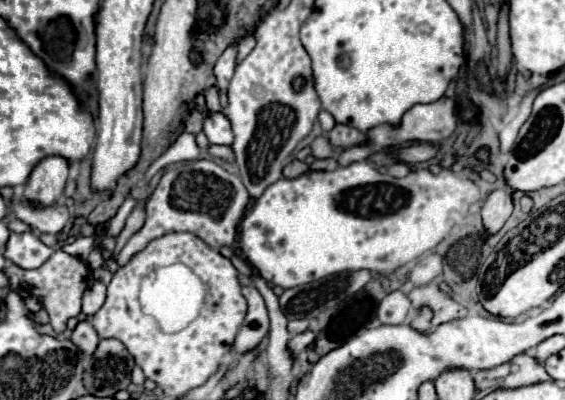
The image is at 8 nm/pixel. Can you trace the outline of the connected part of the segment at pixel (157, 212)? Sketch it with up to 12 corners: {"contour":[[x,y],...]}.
{"contour":[[211,160],[179,162],[117,256],[191,232],[233,246],[249,192]]}

